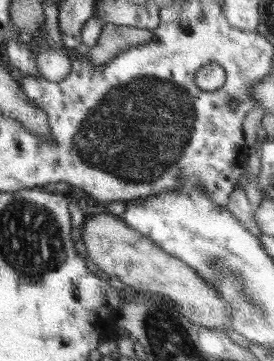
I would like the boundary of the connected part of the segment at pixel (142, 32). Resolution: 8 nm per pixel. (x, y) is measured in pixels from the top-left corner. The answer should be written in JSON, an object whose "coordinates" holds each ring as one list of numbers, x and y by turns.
{"coordinates":[[104,23,100,37,85,56,95,66,107,64,115,55,153,39,150,30]]}

